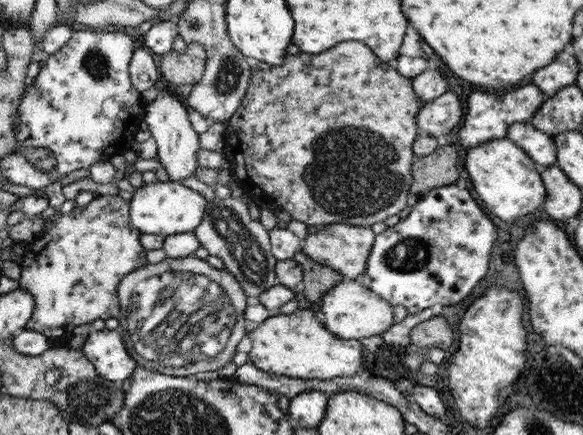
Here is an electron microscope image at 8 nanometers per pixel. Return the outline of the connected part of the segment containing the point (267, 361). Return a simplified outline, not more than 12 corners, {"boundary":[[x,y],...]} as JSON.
{"boundary":[[309,308],[249,324],[248,361],[300,380],[350,378],[361,343]]}

